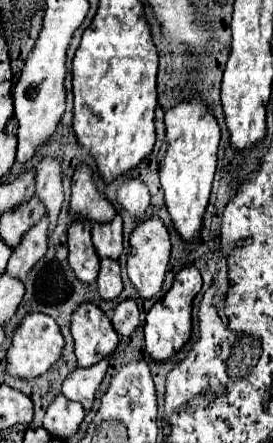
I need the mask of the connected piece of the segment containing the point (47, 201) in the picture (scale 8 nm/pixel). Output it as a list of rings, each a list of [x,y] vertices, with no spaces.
[[[43,157],[43,161],[37,165],[35,175],[35,195],[45,205],[47,217],[49,217],[49,235],[53,233],[57,225],[57,215],[61,211],[63,203],[63,189],[61,189],[61,165],[53,157]]]

